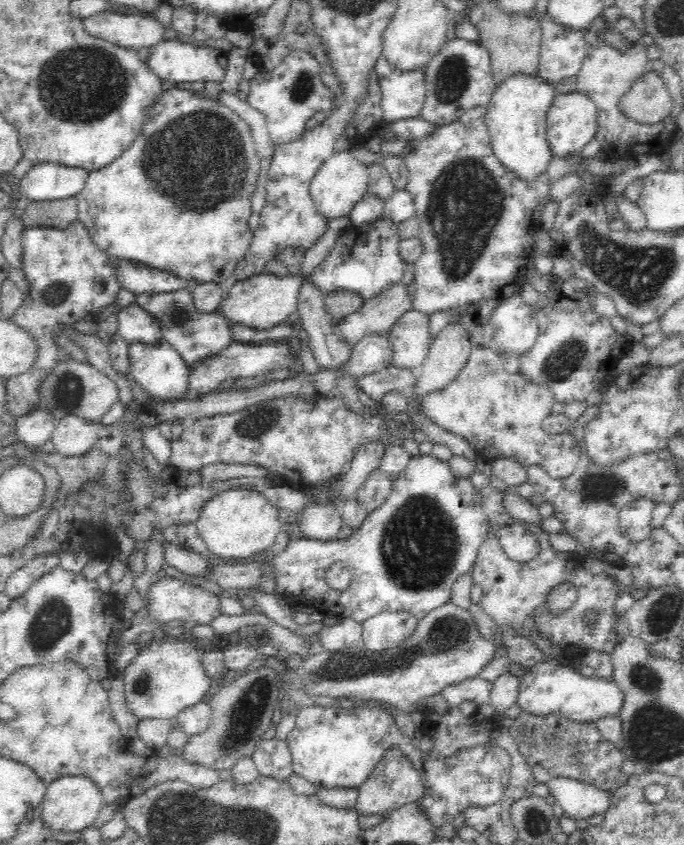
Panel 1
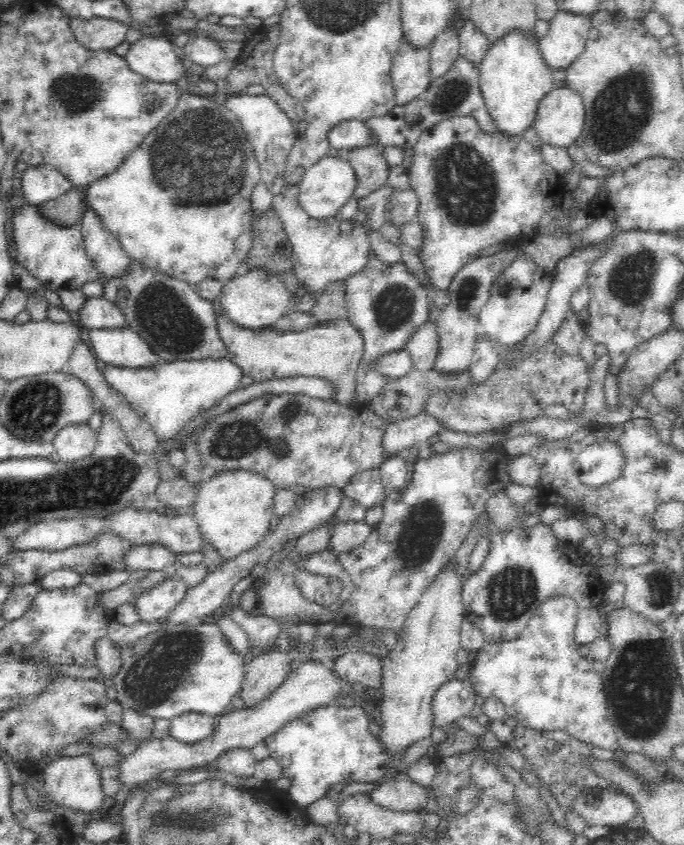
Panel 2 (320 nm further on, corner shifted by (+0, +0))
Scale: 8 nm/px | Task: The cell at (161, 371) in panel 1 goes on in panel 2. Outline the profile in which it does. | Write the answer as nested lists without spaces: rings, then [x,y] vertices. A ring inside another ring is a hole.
[[[129,326],[120,329],[89,329],[85,337],[100,362],[126,368],[152,368],[160,360],[142,335]]]

